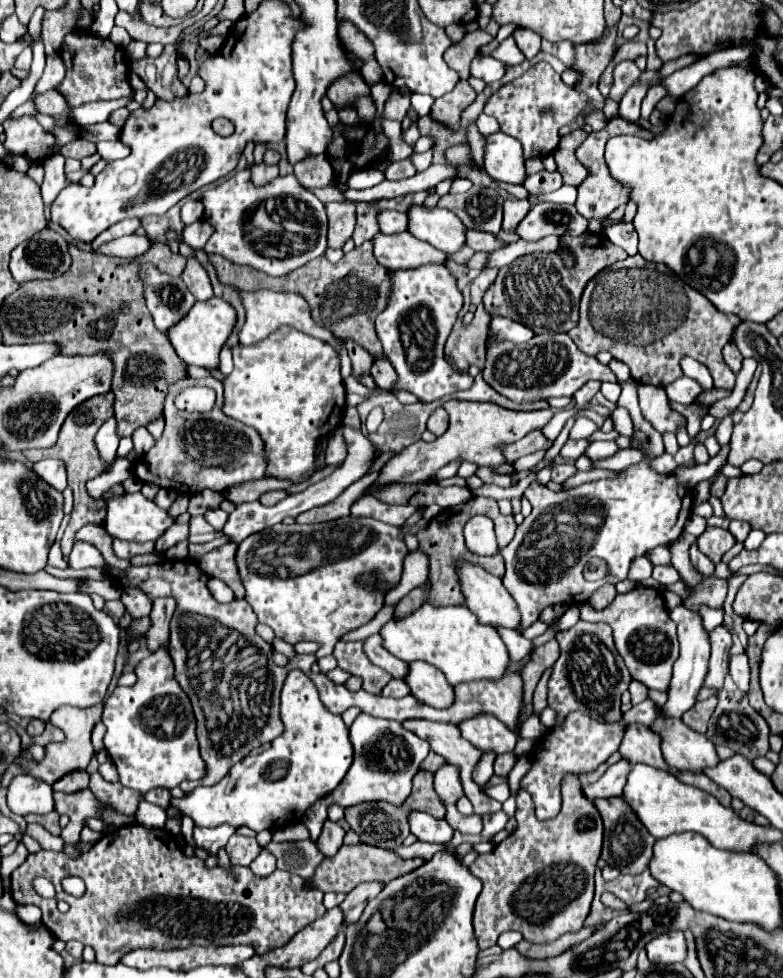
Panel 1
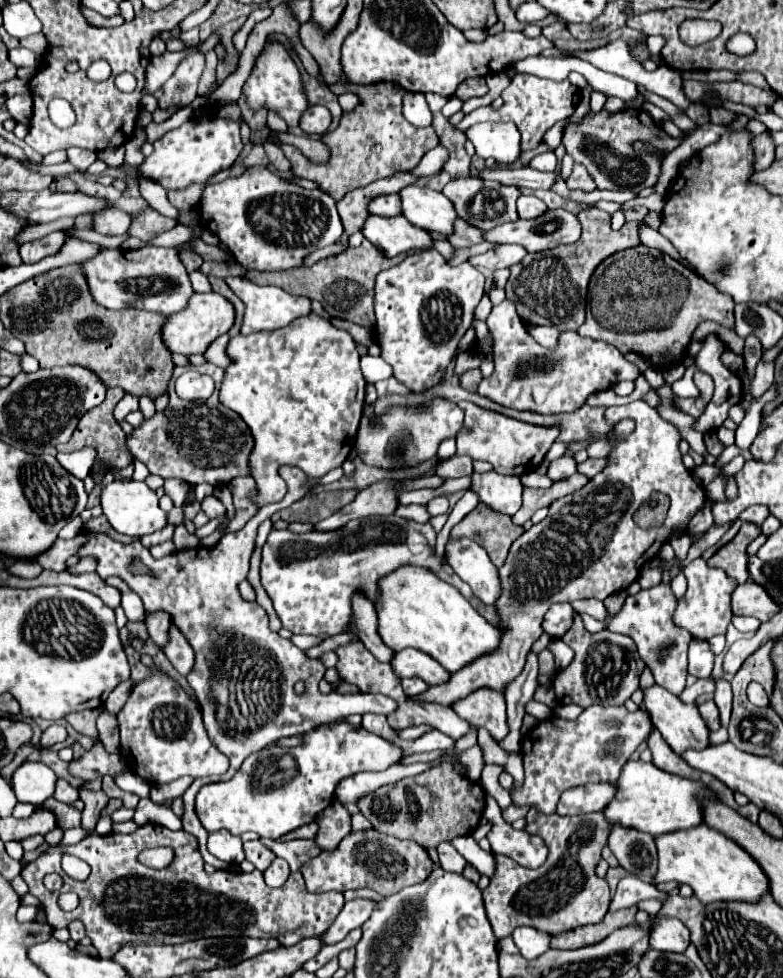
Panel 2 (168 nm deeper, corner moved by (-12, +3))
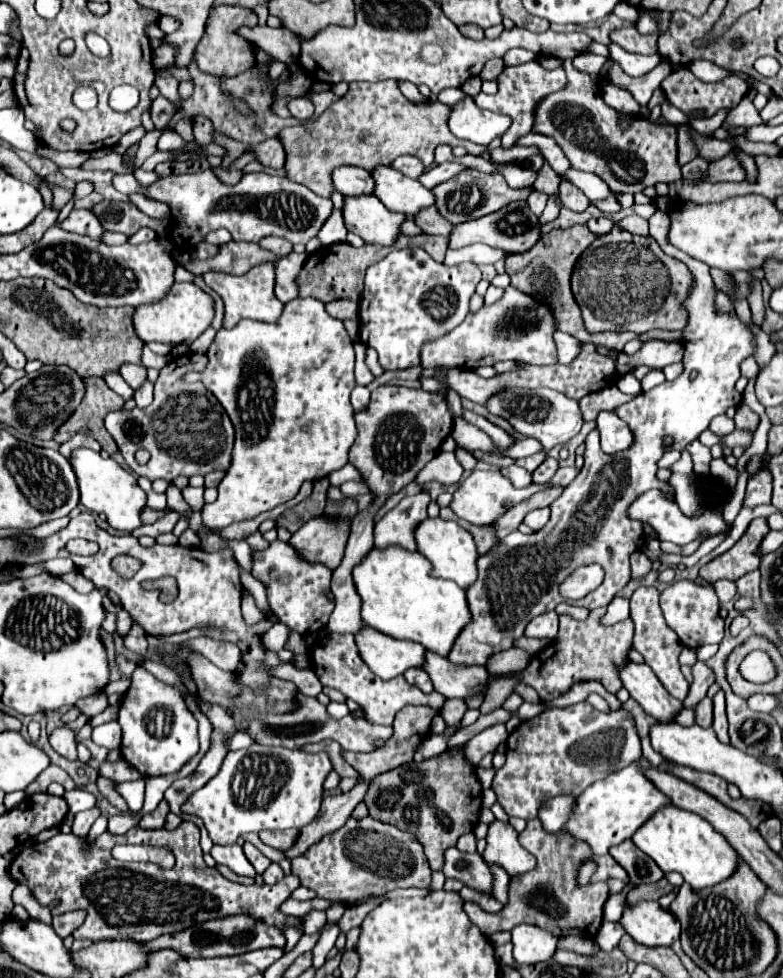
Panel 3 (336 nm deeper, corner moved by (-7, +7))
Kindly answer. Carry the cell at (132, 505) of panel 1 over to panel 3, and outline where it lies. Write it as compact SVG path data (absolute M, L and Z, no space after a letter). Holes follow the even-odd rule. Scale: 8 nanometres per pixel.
M91 449L73 451L71 465L79 481L81 505L85 509L91 509L91 513L105 513L107 523L117 531L131 533L133 529L143 525L141 511L147 505L147 493L137 485L137 477L133 473L125 471L111 457L103 459L97 451L91 451Z

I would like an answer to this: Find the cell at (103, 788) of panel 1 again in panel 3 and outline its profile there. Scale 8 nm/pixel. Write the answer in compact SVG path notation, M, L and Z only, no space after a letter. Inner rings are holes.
M97 777L97 789L99 789L99 793L101 793L119 813L127 813L129 807L127 807L127 803L125 803L125 799L119 795L119 791L115 789L115 785L117 785L117 783L109 781L107 777Z

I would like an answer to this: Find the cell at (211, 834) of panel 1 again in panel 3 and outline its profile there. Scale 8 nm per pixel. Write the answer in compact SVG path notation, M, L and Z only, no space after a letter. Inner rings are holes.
M233 843L233 845L213 845L211 857L213 857L217 863L223 863L223 865L227 865L229 869L233 869L237 875L255 877L253 865L249 865L247 857L243 855L243 847L237 845L237 843Z

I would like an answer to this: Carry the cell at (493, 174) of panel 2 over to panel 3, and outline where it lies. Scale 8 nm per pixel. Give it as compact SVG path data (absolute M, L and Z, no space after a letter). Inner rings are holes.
M441 163L441 165L433 165L433 167L429 167L421 177L419 177L419 181L427 187L427 189L433 189L435 185L439 185L439 183L443 183L443 181L449 181L451 177L455 177L455 175L459 175L461 171L467 171L469 167L465 167L465 165L461 165L461 163Z

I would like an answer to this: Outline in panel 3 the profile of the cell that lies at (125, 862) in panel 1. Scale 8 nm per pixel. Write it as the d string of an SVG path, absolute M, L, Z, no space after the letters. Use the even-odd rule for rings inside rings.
M183 821L175 831L167 829L141 829L135 827L125 835L101 833L93 843L89 837L55 835L45 843L33 843L31 849L21 849L11 861L11 877L31 889L33 897L43 905L51 905L55 897L61 899L59 907L53 907L53 915L73 911L77 907L87 909L85 923L73 933L75 939L105 941L105 939L133 939L151 941L165 933L177 933L193 925L247 913L257 921L265 921L277 929L293 927L303 933L303 919L285 915L281 905L299 887L299 877L289 873L275 885L241 885L225 879L215 867L203 861L199 847L199 829L191 821ZM117 843L149 843L169 845L175 853L175 867L163 871L151 863L123 863L113 859L111 849Z

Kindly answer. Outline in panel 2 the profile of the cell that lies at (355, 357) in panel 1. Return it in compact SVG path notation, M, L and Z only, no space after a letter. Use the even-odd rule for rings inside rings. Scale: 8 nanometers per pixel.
M332 319L332 325L338 327L338 329L346 329L346 331L354 337L354 341L360 343L360 345L370 347L370 345L374 343L374 341L372 341L372 333L366 331L366 327L362 327L362 325L356 325L356 323L344 321L344 319Z

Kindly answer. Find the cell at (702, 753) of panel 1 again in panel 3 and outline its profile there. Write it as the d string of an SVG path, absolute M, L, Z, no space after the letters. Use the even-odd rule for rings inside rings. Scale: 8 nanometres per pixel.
M629 661L619 673L621 673L623 687L643 707L645 713L649 713L655 721L661 721L661 723L675 721L677 711L683 709L683 701L669 697L667 689L655 677L655 673L649 669L649 665L645 665L645 663L635 665Z

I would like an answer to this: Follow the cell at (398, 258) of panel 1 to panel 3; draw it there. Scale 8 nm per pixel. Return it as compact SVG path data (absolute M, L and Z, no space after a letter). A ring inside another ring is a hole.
M373 195L345 197L343 219L347 229L359 235L365 243L377 243L385 247L397 241L405 221L401 213L385 209L385 205L381 205L381 201L377 201Z

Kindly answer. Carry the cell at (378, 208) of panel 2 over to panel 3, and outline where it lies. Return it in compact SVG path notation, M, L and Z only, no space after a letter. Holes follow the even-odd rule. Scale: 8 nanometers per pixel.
M359 167L335 169L333 185L345 197L361 197L361 193L373 193L373 179L365 169L359 169Z

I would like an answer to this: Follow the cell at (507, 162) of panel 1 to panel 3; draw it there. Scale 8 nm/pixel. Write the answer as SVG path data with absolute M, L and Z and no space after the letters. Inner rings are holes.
M473 99L459 101L449 117L449 129L455 137L473 141L477 145L489 145L493 139L503 137L511 125L511 117L477 109Z

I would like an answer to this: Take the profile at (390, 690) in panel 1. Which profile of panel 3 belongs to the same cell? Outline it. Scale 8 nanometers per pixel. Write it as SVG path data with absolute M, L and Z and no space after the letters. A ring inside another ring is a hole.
M407 669L407 673L403 677L405 677L405 681L409 685L419 687L423 693L431 693L433 691L433 685L429 681L429 675L423 669Z

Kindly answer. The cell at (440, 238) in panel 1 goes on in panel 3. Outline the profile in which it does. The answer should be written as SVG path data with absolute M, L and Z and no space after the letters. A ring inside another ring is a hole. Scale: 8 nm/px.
M377 167L373 173L375 197L391 211L403 215L417 215L421 209L435 205L435 197L421 181L409 179L393 167Z

